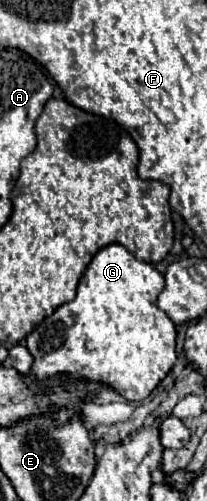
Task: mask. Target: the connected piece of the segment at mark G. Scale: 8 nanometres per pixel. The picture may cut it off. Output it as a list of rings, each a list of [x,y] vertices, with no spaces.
[[[112,243],[100,249],[86,267],[78,295],[70,303],[60,305],[52,317],[46,317],[28,337],[26,347],[32,351],[32,373],[42,381],[56,375],[74,375],[88,381],[100,381],[114,387],[128,401],[146,399],[158,383],[172,371],[176,363],[176,327],[158,309],[156,297],[164,289],[164,275],[150,263],[138,261],[124,245]]]

